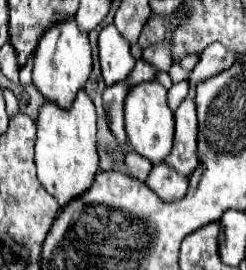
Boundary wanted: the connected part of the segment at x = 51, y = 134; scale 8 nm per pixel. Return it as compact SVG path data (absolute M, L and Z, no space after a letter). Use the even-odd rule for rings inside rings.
M79 90L71 110L59 110L53 102L47 102L39 110L37 118L37 142L35 142L35 164L39 182L59 200L59 206L65 206L69 200L83 194L97 174L99 156L95 128L97 112L95 104L85 90Z

